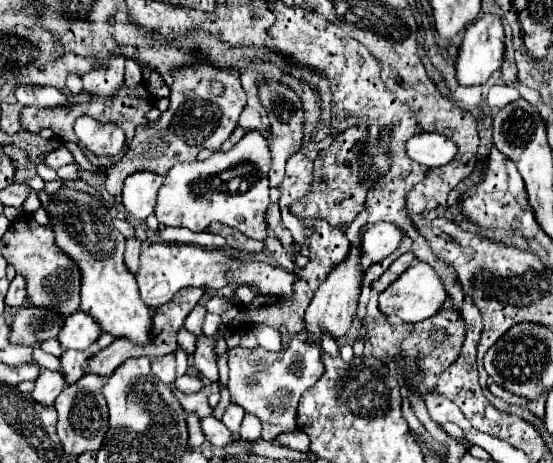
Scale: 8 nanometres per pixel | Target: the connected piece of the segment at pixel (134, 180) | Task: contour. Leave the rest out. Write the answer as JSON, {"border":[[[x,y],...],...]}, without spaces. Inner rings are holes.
{"border":[[[149,172],[131,174],[129,178],[125,178],[123,202],[125,202],[127,214],[133,220],[143,222],[149,214],[153,214],[155,196],[161,184],[163,184],[163,178],[159,174],[149,174]]]}

